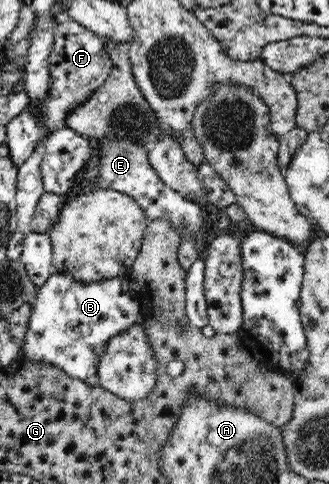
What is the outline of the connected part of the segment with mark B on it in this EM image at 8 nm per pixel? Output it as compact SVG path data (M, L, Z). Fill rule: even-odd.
M28 233L19 259L38 287L26 341L19 341L20 355L30 360L52 362L80 382L100 386L98 364L107 341L128 326L144 323L150 316L151 301L140 282L130 274L86 282L66 271L54 273L52 240L48 233Z

